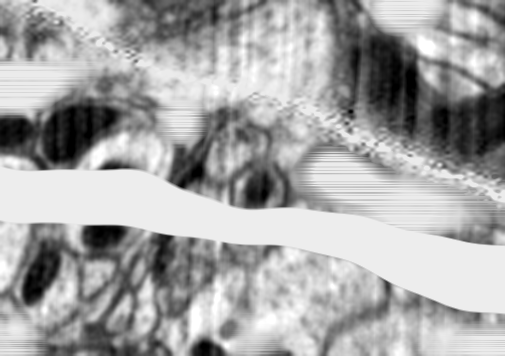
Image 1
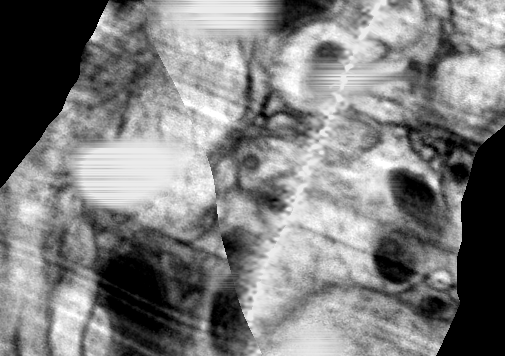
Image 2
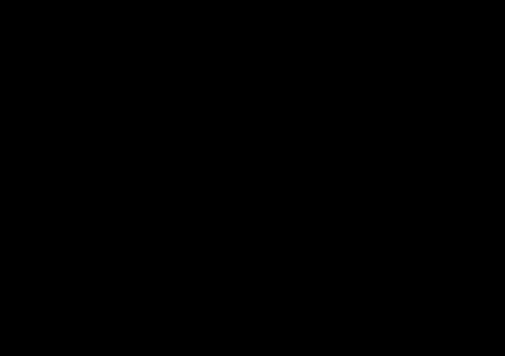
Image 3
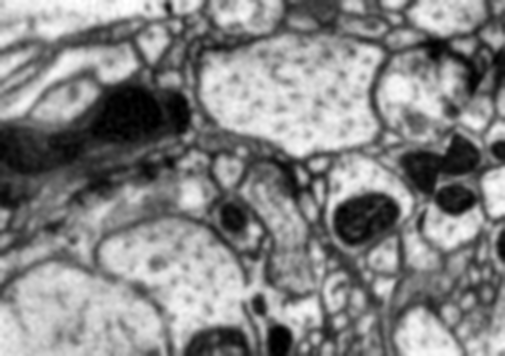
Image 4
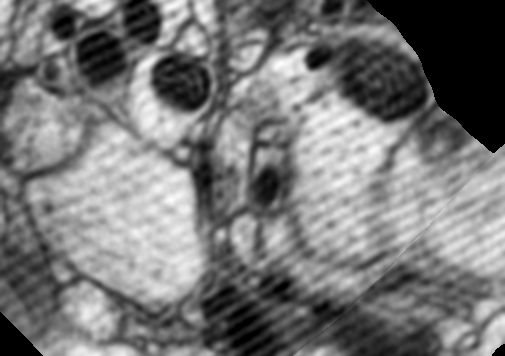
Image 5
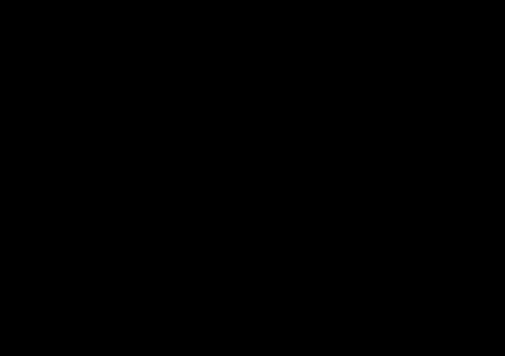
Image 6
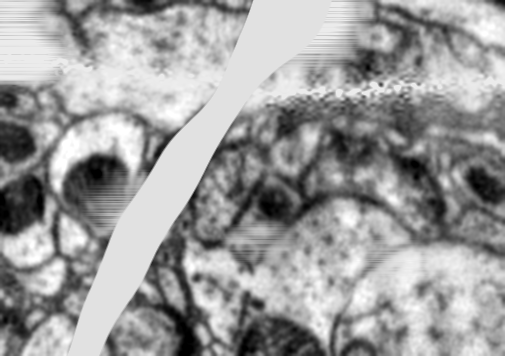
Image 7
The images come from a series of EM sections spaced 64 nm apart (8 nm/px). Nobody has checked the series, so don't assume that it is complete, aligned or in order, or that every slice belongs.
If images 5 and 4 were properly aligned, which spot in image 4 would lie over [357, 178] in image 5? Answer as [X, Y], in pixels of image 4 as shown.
[171, 278]

